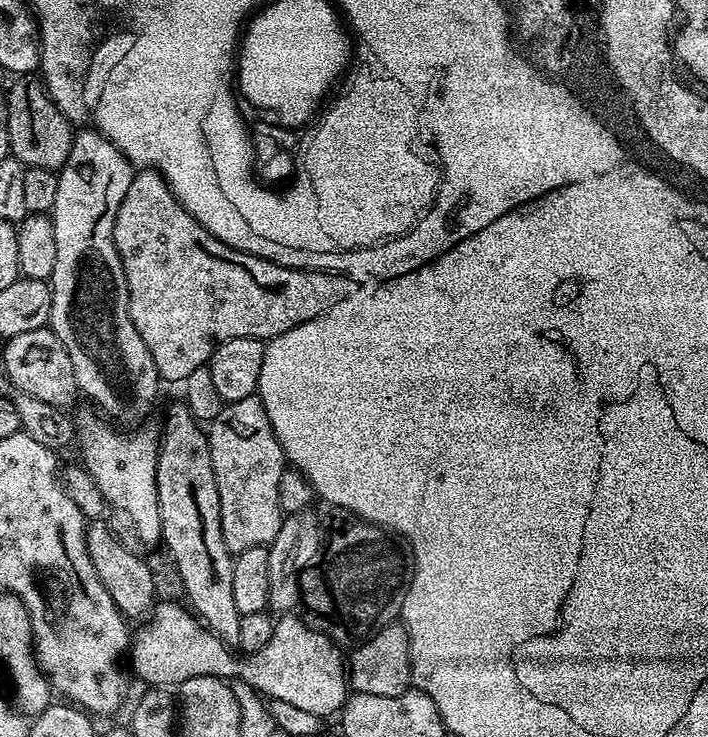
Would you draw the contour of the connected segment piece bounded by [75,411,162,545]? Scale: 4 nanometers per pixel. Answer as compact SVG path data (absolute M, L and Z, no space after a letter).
M92 412L75 417L78 449L84 455L82 467L92 476L105 503L116 507L132 523L137 538L144 544L159 545L162 522L158 514L156 481L156 456L160 453L157 433L140 432L137 436L119 436L115 432L117 429L103 415Z

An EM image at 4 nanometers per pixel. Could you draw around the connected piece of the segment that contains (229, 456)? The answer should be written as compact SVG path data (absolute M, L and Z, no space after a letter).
M247 396L225 403L218 418L210 421L206 431L210 462L218 482L222 538L228 551L239 554L271 545L282 523L278 482L282 479L286 461L262 402L256 396Z

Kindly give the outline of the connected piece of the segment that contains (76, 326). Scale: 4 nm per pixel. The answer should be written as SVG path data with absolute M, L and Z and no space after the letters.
M95 130L77 131L72 137L70 154L58 170L58 198L54 198L50 213L54 226L54 250L58 250L50 281L50 327L54 334L58 334L58 342L66 346L66 354L70 354L77 389L83 395L85 392L97 404L95 407L117 425L142 423L151 414L152 403L162 387L154 358L150 358L150 350L146 350L142 334L134 330L134 322L130 318L126 274L114 246L114 222L118 218L118 206L122 206L122 198L126 198L126 190L130 190L133 175L134 165L102 133Z

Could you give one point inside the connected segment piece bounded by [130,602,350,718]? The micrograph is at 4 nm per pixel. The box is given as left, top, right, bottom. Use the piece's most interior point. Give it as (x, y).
(300, 665)

